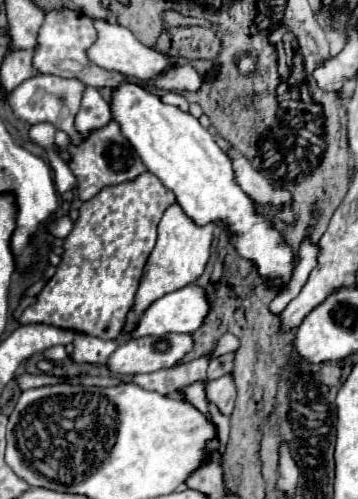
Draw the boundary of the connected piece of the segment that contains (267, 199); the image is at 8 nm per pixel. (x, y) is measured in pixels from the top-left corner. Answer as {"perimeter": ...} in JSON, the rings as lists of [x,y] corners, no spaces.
{"perimeter":[[[229,145],[227,149],[227,157],[231,159],[233,171],[235,171],[235,183],[257,203],[261,205],[283,205],[283,211],[279,213],[283,217],[283,221],[291,223],[293,221],[293,213],[289,209],[291,197],[287,197],[287,193],[283,193],[283,189],[271,189],[271,183],[263,181],[263,175],[251,167],[251,163],[233,147]]]}

